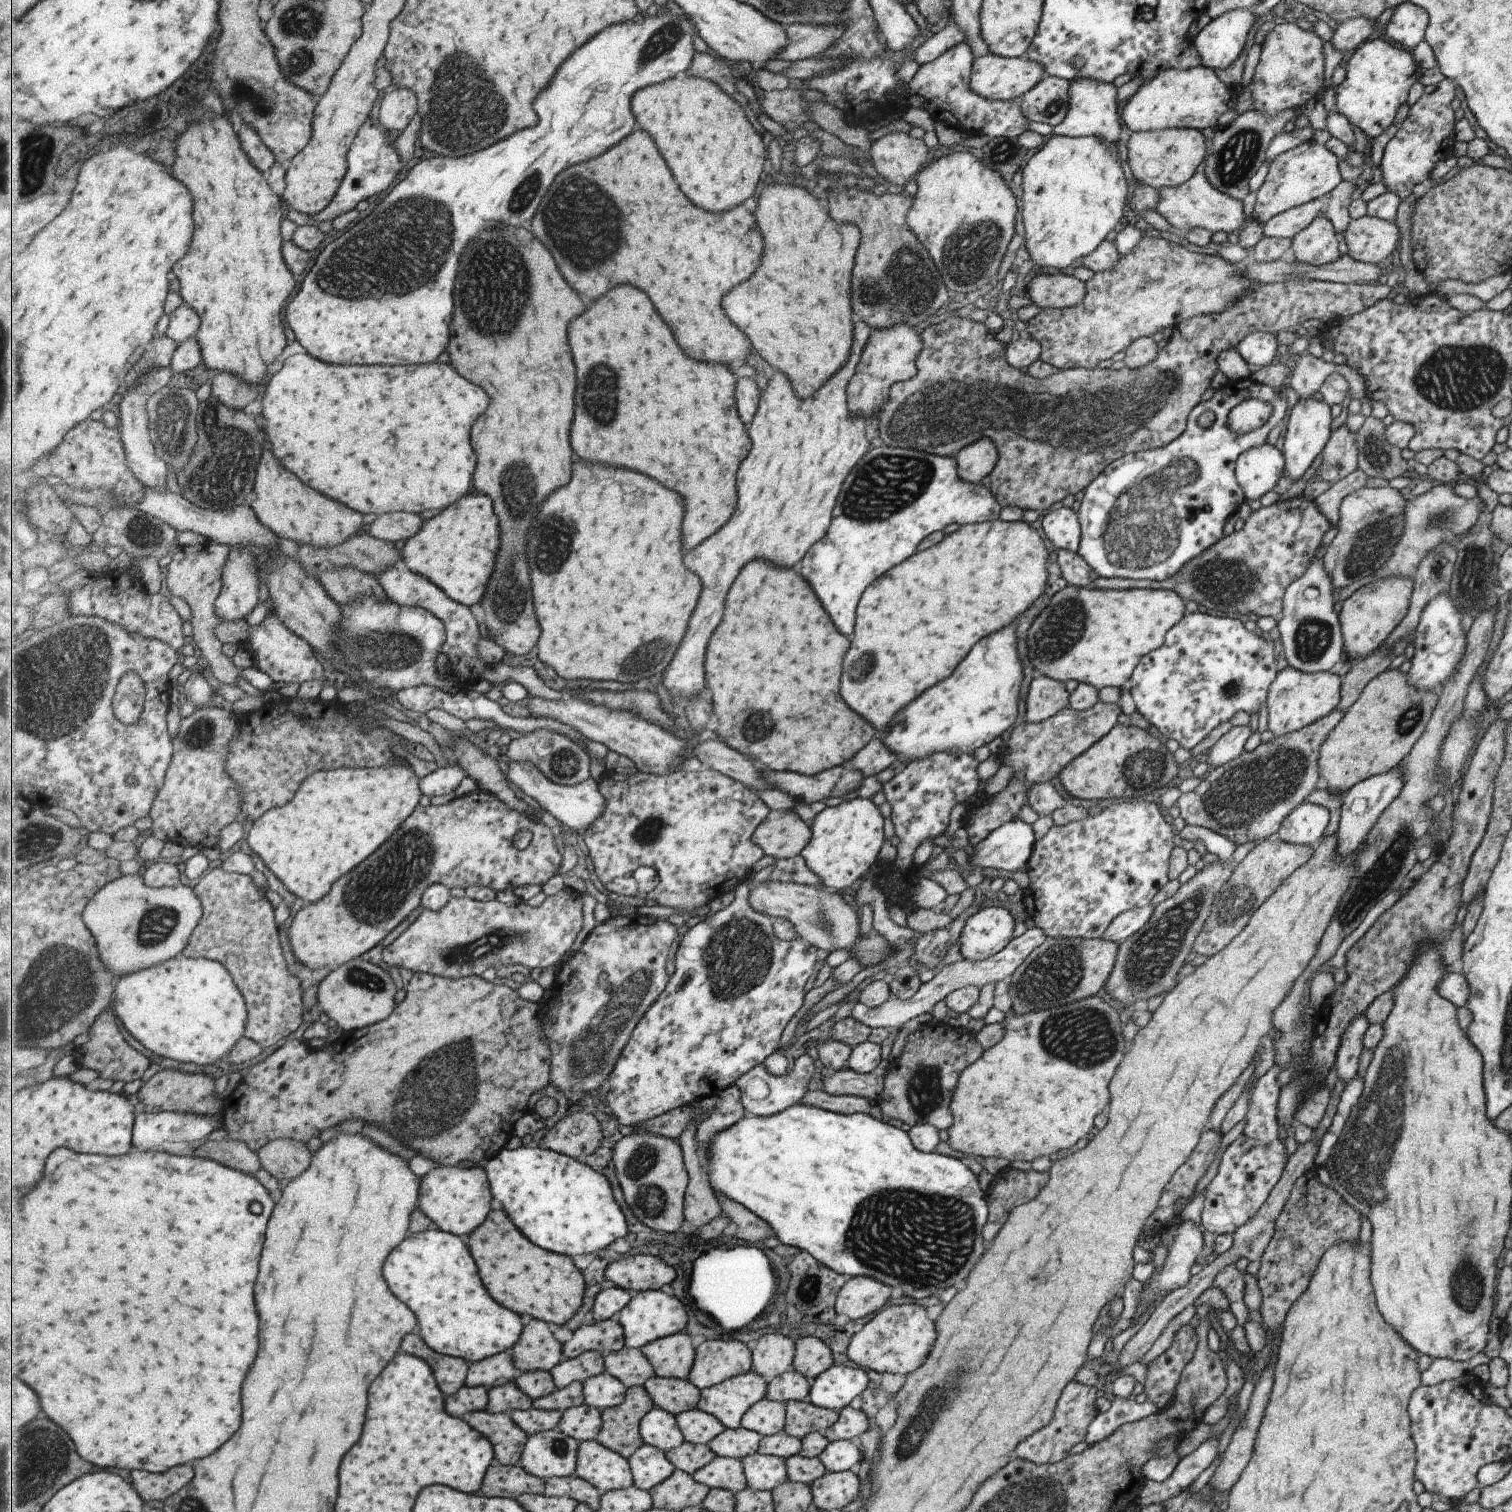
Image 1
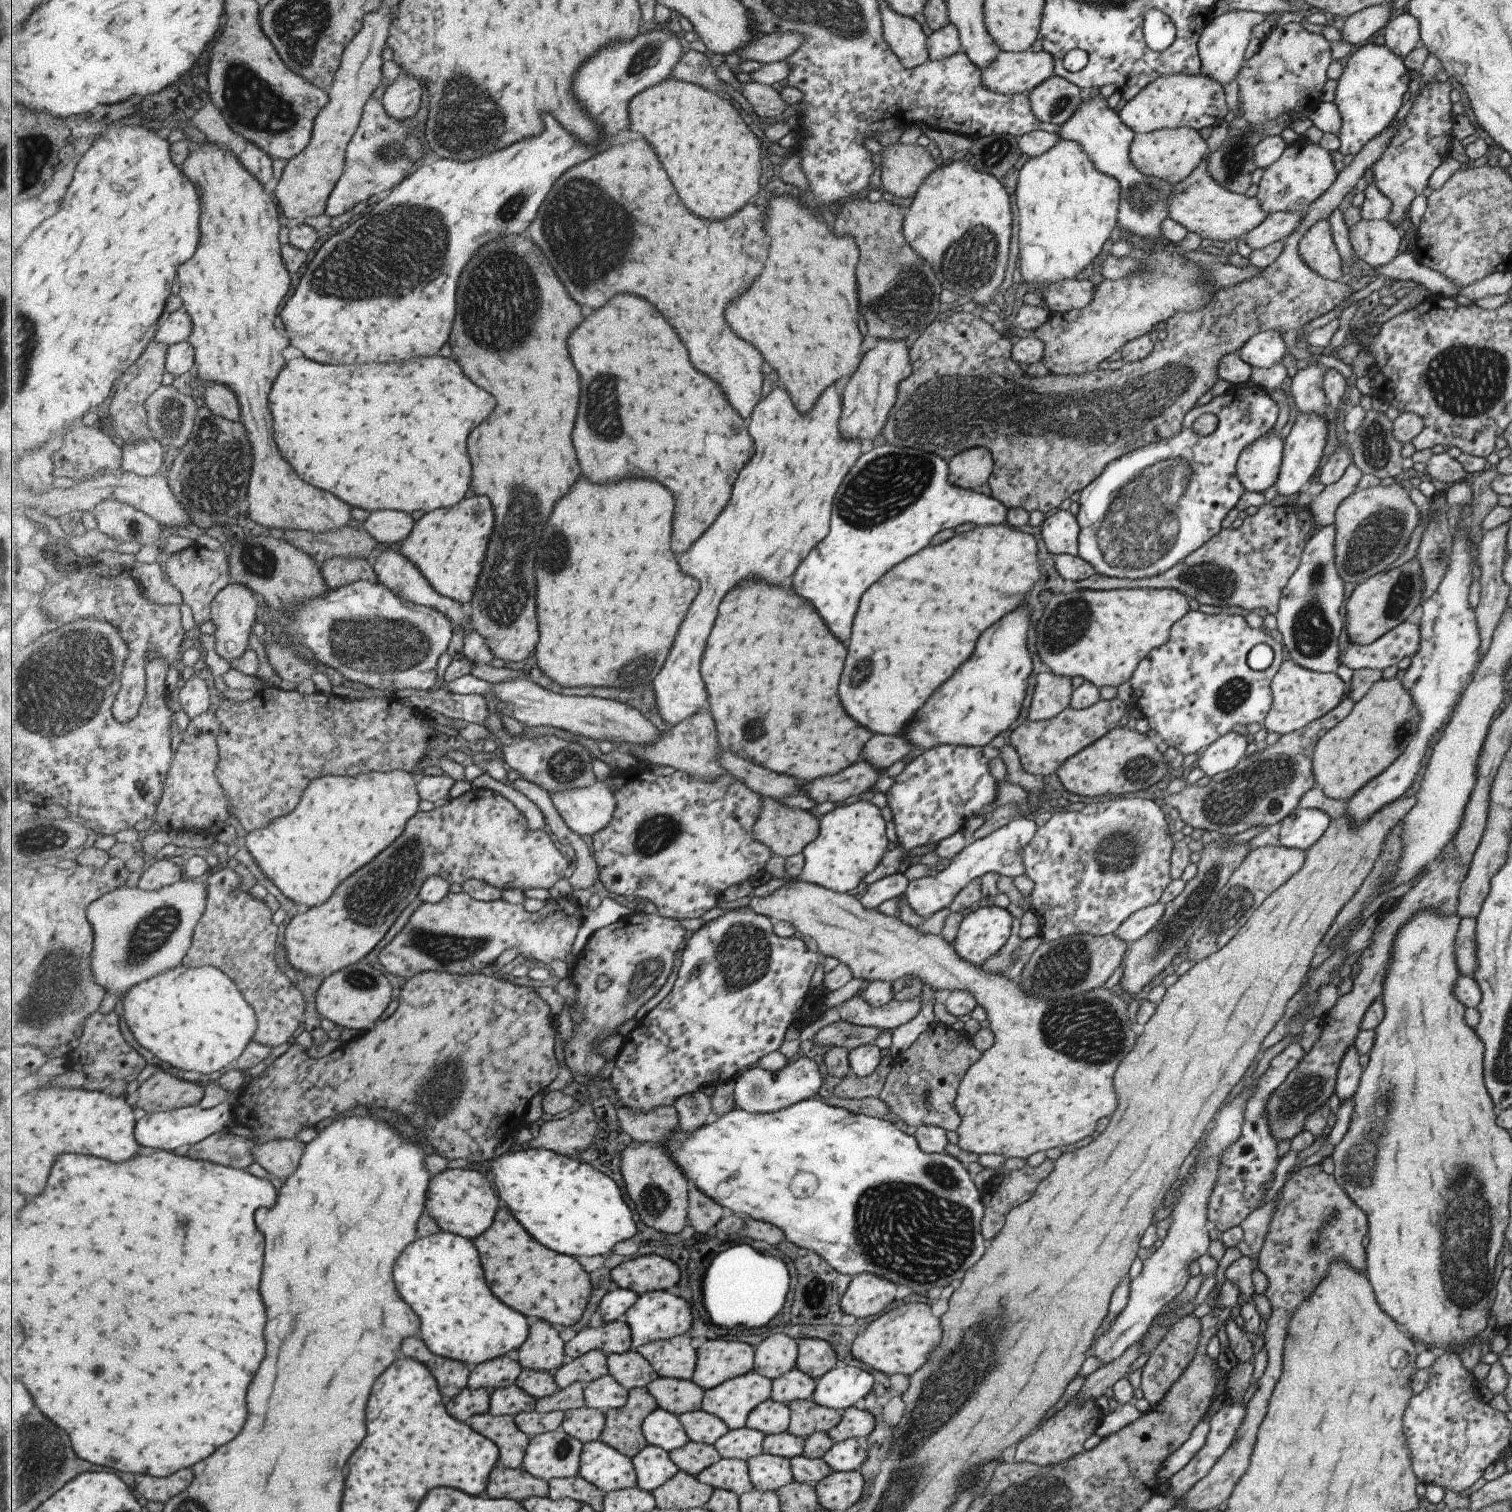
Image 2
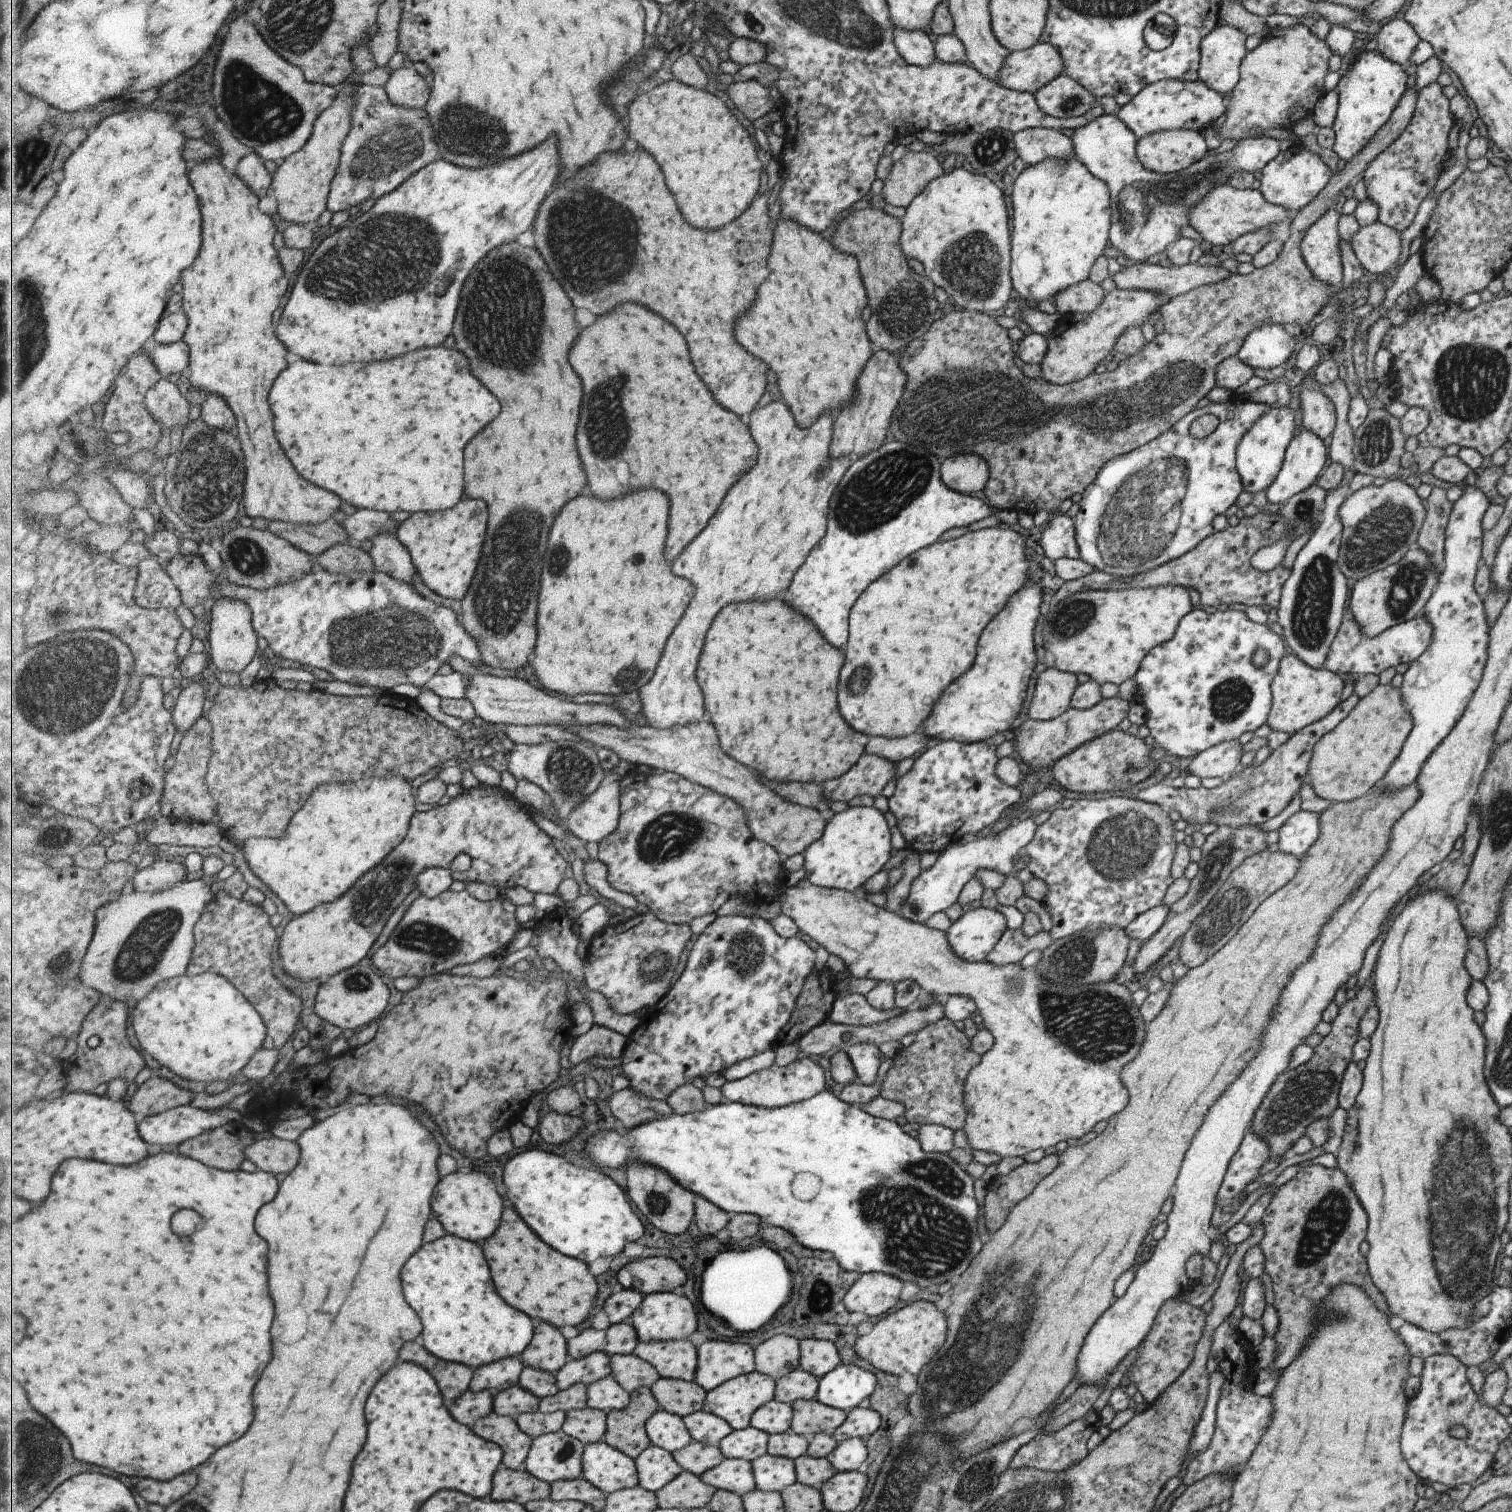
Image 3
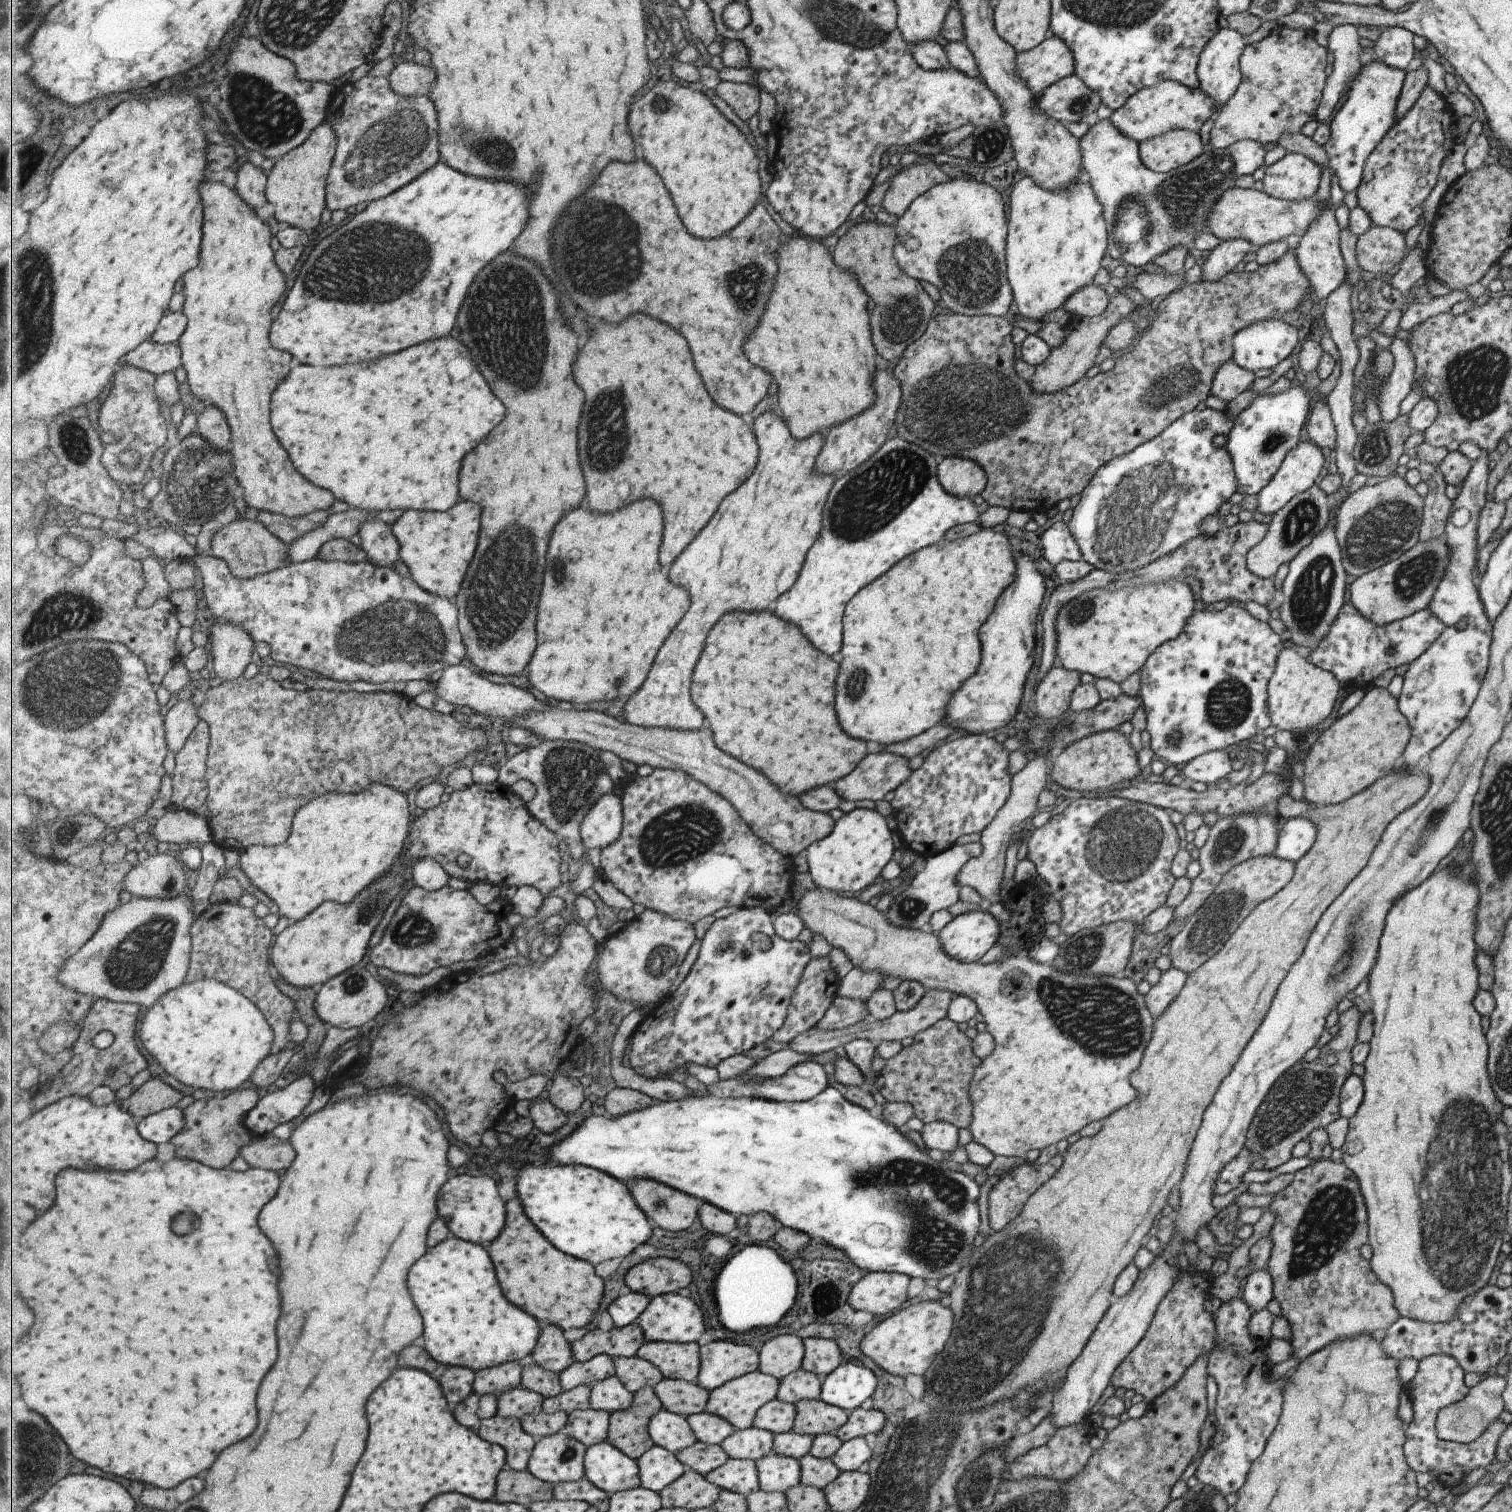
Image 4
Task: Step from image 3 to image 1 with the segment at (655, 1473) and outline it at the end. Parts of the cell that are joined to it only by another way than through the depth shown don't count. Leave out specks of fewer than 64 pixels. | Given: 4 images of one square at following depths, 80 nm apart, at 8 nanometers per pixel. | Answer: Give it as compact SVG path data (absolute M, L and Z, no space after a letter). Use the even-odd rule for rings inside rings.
M644 1444L629 1462L637 1488L650 1491L667 1480L676 1470L676 1465L668 1459L667 1452L653 1445Z

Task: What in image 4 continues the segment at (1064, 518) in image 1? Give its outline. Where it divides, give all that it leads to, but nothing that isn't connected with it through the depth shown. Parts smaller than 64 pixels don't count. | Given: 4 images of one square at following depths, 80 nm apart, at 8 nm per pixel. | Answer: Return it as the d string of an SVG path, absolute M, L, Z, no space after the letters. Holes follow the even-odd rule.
M1059 516L1041 535L1041 556L1055 566L1059 561L1076 561L1081 559L1080 550L1068 529L1068 524Z

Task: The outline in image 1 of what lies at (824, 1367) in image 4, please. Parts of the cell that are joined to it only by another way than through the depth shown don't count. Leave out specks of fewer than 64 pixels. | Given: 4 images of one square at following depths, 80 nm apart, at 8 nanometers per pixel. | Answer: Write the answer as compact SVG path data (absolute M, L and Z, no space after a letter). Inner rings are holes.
M817 1338L797 1339L797 1358L794 1370L809 1381L816 1379L821 1372L827 1371L834 1363L831 1352L823 1341Z

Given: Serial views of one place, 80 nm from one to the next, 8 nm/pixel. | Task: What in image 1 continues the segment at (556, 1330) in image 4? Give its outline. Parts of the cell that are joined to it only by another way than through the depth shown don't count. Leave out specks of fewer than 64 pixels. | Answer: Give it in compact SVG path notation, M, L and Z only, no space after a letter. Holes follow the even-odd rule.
M533 1317L524 1326L524 1331L511 1352L519 1373L550 1371L563 1361L564 1344L553 1336L547 1321Z

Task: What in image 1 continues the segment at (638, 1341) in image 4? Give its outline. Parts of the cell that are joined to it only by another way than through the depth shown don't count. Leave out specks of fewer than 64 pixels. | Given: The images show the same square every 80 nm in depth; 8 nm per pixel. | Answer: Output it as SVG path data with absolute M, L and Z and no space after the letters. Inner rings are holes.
M617 1318L593 1324L581 1325L564 1343L563 1360L571 1360L587 1351L599 1351L607 1355L626 1346L625 1333Z

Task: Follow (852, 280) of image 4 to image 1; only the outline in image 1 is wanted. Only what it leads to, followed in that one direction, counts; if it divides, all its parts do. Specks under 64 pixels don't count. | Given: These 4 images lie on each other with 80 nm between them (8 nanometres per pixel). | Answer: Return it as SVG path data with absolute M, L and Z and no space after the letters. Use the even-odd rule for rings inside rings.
M769 184L755 212L765 236L765 256L761 268L749 282L739 284L725 296L725 312L751 338L753 346L771 366L793 376L797 392L809 396L827 380L847 358L851 346L851 308L849 308L849 274L859 244L859 229L851 223L835 224L827 216L826 206L804 187L793 184Z

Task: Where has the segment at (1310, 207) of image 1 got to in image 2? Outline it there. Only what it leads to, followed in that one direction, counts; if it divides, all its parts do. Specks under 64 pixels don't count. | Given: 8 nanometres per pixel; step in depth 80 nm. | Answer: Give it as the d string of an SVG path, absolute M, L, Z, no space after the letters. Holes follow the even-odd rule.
M1273 212L1248 234L1245 234L1244 241L1250 250L1257 250L1277 240L1284 240L1295 230L1295 226L1299 226L1299 220L1301 220L1300 214Z

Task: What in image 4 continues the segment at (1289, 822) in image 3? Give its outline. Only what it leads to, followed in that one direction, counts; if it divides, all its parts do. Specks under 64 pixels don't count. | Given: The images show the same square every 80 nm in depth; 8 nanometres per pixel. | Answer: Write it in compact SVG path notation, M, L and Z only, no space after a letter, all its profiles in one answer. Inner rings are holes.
M1289 817L1277 830L1276 845L1272 855L1294 863L1313 844L1316 837L1315 825L1303 817Z

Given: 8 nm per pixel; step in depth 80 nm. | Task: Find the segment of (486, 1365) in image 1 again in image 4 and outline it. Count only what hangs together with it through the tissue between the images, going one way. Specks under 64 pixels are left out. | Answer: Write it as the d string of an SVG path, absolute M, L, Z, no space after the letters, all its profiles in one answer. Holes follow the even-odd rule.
M513 1361L486 1368L476 1372L474 1392L477 1394L494 1394L501 1396L521 1386L525 1363Z

